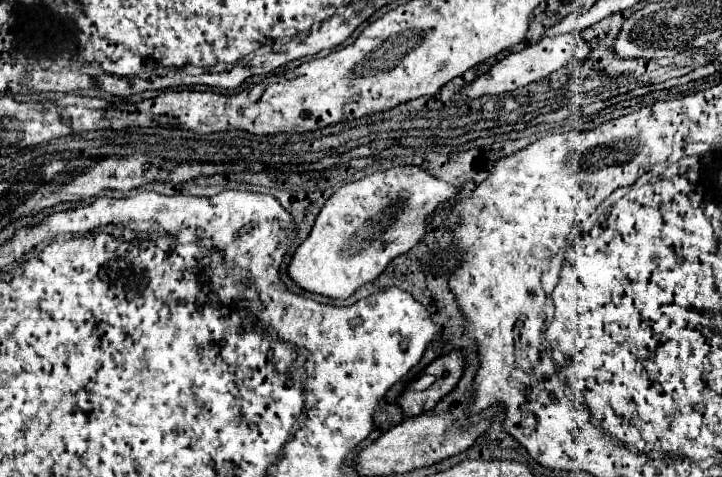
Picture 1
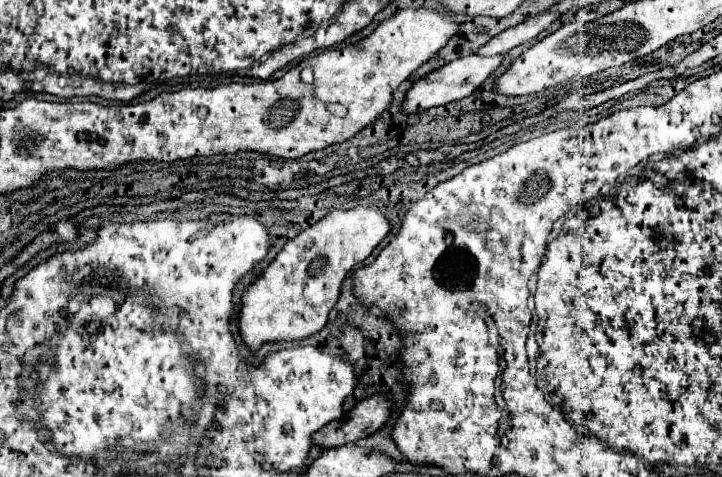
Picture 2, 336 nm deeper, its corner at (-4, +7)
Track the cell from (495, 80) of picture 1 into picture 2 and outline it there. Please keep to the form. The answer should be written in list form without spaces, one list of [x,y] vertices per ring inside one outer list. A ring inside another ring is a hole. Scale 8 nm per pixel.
[[[469,55],[469,57],[461,57],[461,59],[455,59],[451,63],[445,63],[443,67],[431,71],[429,75],[417,79],[405,93],[405,99],[401,103],[401,111],[405,115],[411,115],[415,111],[425,111],[425,109],[431,109],[431,107],[437,107],[437,105],[447,105],[451,101],[457,101],[457,99],[463,99],[467,95],[471,95],[473,91],[477,91],[481,87],[481,83],[501,65],[503,61],[503,55],[497,55],[497,57],[481,57],[481,55]]]

